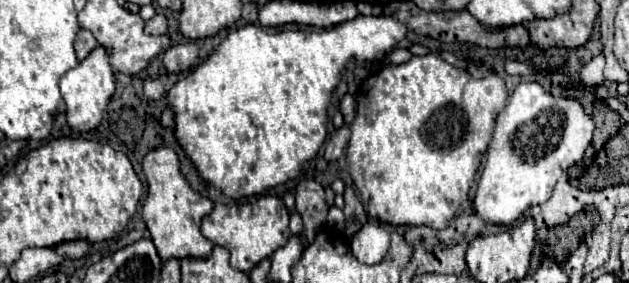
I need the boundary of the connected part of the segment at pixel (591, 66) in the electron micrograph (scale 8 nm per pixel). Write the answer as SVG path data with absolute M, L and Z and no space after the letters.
M598 54L584 65L580 72L580 79L588 86L600 86L604 82L604 54Z

